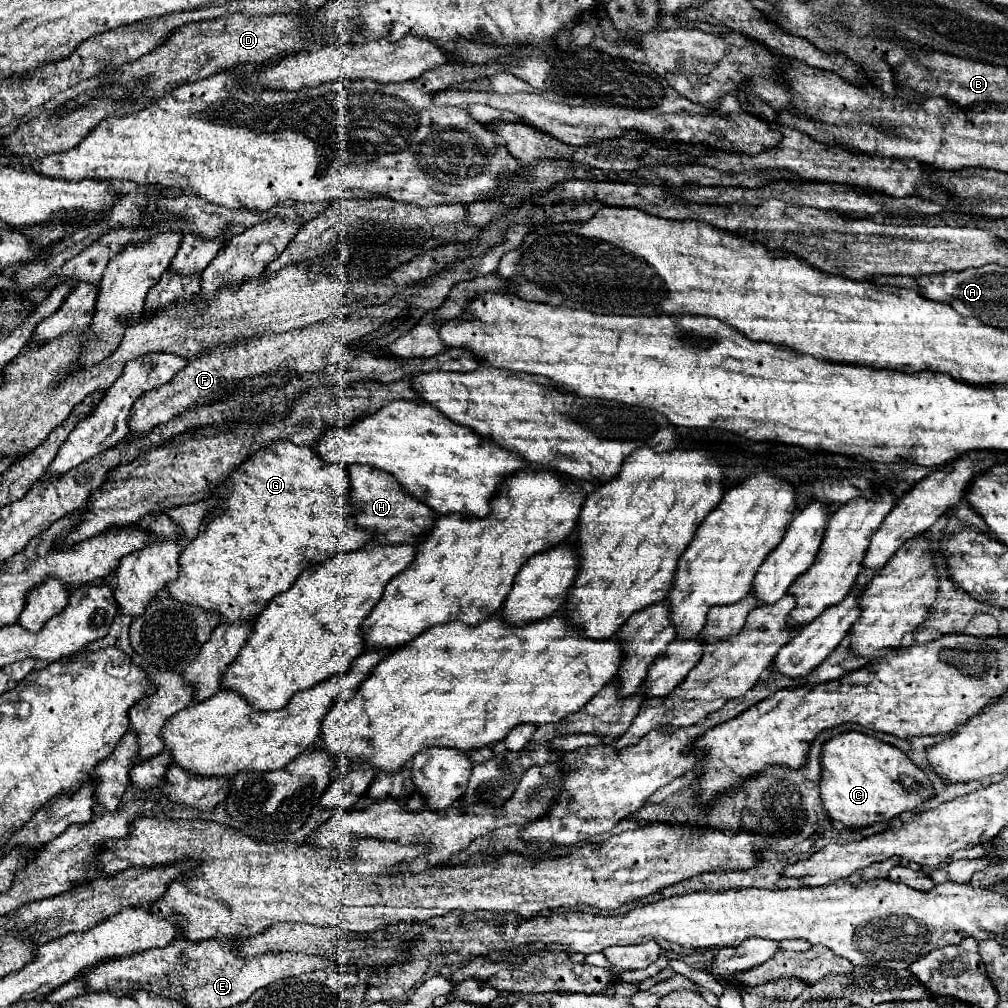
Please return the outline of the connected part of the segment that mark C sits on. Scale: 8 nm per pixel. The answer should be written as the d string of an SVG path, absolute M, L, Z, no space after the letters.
M857 731L837 735L823 745L821 769L823 769L823 775L821 775L819 789L821 789L823 807L833 821L843 823L847 829L861 829L861 827L871 827L875 823L889 823L891 819L899 817L901 813L915 811L923 803L927 803L935 797L929 775L923 769L919 769L915 763L911 763L903 751L899 751L897 747L887 745L871 735L857 733Z

